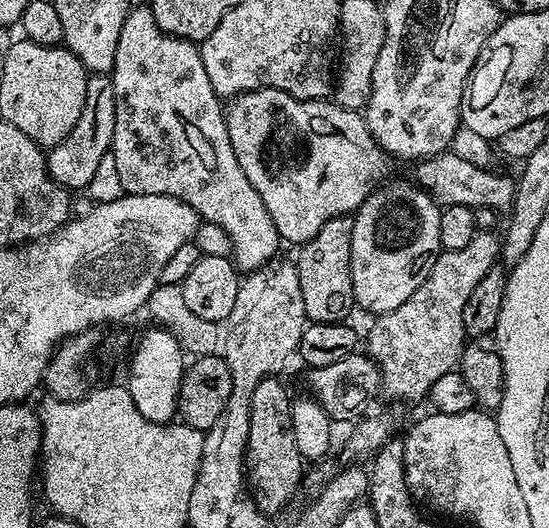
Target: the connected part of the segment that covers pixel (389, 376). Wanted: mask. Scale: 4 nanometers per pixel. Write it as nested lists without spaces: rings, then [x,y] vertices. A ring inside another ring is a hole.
[[[479,230],[459,250],[442,250],[433,259],[434,267],[425,271],[420,288],[404,300],[398,308],[387,314],[379,314],[370,326],[370,335],[365,335],[364,350],[369,357],[378,363],[382,372],[381,393],[390,398],[422,398],[427,397],[432,383],[444,376],[449,370],[455,369],[462,361],[462,350],[468,341],[464,332],[464,304],[468,296],[472,296],[472,288],[488,276],[488,272],[499,261],[502,243],[494,230]]]

